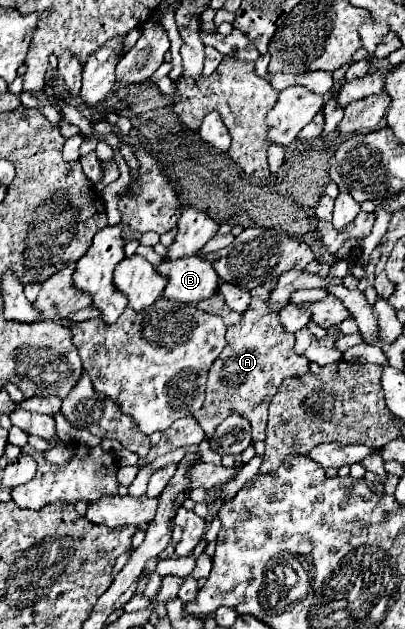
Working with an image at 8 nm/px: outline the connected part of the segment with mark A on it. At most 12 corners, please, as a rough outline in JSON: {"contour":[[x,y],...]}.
{"contour":[[276,281],[244,313],[222,309],[226,347],[194,413],[208,437],[236,411],[252,439],[284,379],[308,373],[268,309]]}

